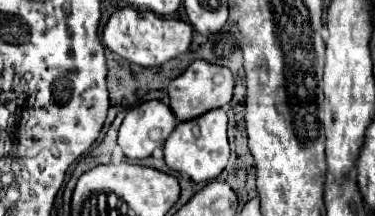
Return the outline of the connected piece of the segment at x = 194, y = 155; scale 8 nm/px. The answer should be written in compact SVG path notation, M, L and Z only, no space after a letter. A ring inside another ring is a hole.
M213 109L207 111L195 119L177 123L175 131L169 135L169 139L163 145L165 151L165 163L169 169L189 175L195 183L211 181L219 177L219 173L225 169L229 159L229 141L227 141L227 113L225 109Z

